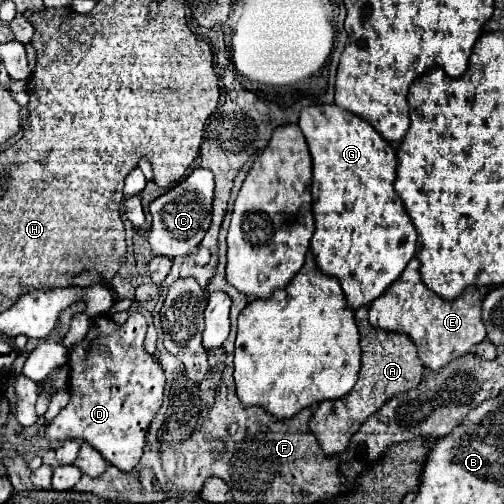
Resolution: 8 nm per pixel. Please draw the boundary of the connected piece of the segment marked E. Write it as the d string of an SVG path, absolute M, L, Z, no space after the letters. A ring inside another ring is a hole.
M414 258L400 278L370 304L368 320L372 328L384 328L388 332L406 334L418 348L418 358L424 368L438 372L448 362L468 352L486 338L486 328L482 324L482 296L478 288L466 288L456 300L442 300L438 294L428 290L420 280L420 262Z

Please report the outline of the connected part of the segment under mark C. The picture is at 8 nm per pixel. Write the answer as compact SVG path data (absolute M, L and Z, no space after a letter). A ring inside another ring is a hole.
M194 168L188 178L178 182L172 190L168 190L160 198L156 198L156 202L150 204L152 226L148 232L148 244L156 256L182 258L200 244L212 218L210 216L212 194L214 194L212 174L204 168Z

